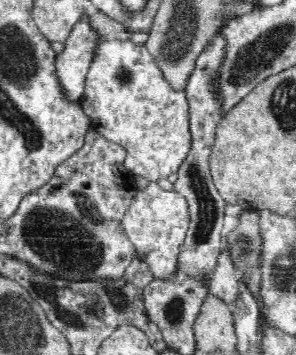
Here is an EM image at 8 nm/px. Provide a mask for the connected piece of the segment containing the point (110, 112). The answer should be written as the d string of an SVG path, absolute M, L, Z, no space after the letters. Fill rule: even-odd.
M100 35L84 87L84 95L80 99L82 110L90 119L92 129L125 149L124 166L129 173L142 175L149 181L158 181L178 172L180 165L190 155L192 134L188 98L184 91L177 91L170 86L145 45Z

